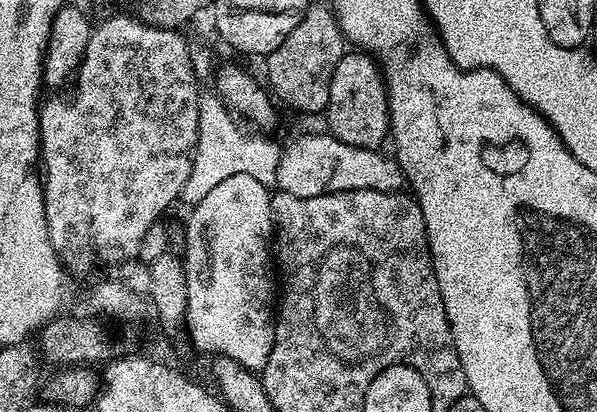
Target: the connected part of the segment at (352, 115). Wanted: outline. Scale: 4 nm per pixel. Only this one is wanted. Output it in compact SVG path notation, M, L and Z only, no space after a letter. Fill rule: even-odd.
M360 50L346 51L342 56L339 66L335 66L335 74L331 74L331 86L327 106L323 113L323 119L329 123L328 135L333 136L339 142L347 142L347 146L359 146L374 150L386 143L389 131L389 95L385 89L385 77L374 57L370 53Z

